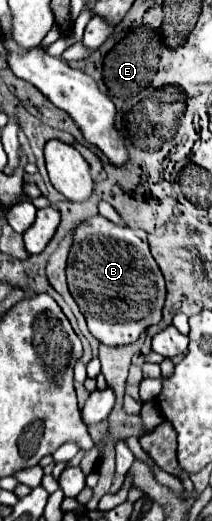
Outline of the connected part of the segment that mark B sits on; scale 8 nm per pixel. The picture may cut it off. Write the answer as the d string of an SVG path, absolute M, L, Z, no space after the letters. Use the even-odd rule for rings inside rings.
M93 216L85 220L75 230L75 242L67 262L67 282L73 298L77 300L81 312L87 318L89 332L107 346L125 346L139 340L143 332L163 320L165 306L165 278L149 250L147 232L133 230L129 226L117 226L103 216Z

